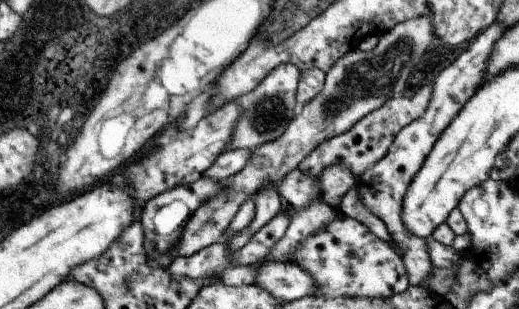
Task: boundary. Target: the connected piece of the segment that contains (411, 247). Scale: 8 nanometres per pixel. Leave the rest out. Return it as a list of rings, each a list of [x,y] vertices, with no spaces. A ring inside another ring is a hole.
[[[493,21],[489,27],[480,32],[474,39],[471,45],[458,55],[457,59],[448,67],[445,67],[435,83],[433,83],[433,91],[431,91],[431,99],[427,103],[427,109],[421,117],[403,127],[387,149],[387,153],[375,161],[371,167],[367,167],[359,179],[356,179],[355,187],[357,188],[359,199],[374,216],[385,224],[387,232],[390,236],[395,238],[397,249],[401,251],[400,261],[409,275],[408,285],[417,285],[417,287],[424,287],[425,281],[431,275],[431,261],[427,255],[426,239],[419,239],[413,237],[411,233],[405,231],[403,223],[401,223],[401,201],[403,201],[403,193],[407,191],[407,185],[411,183],[411,179],[415,173],[419,171],[423,161],[427,158],[429,151],[437,142],[439,135],[447,128],[447,125],[459,113],[459,109],[465,105],[467,99],[473,95],[479,77],[485,69],[485,61],[489,51],[493,49],[491,43],[497,41],[497,35],[503,33],[503,23]]]

